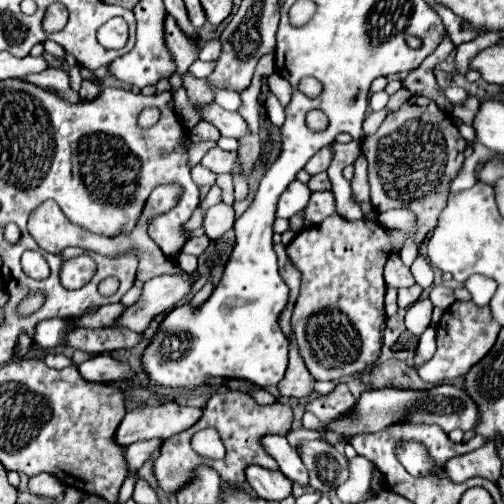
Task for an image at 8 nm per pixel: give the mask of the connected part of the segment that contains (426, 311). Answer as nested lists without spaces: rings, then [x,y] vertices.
[[[418,300],[416,304],[410,306],[410,310],[406,312],[406,328],[420,336],[428,324],[430,324],[430,318],[432,318],[432,302],[430,300]]]

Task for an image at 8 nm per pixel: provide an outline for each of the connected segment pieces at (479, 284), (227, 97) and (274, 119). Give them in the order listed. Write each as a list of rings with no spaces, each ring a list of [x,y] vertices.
[[[470,276],[464,286],[470,290],[472,294],[472,300],[478,304],[478,306],[484,306],[490,302],[490,298],[494,296],[496,292],[496,282],[490,280],[490,278],[484,278],[484,276]]]
[[[216,92],[214,102],[220,104],[222,108],[226,108],[226,110],[236,112],[240,108],[240,94],[236,94],[236,92]]]
[[[268,94],[268,96],[266,96],[266,108],[268,108],[268,118],[270,118],[270,122],[272,122],[276,128],[282,128],[282,124],[284,124],[284,108],[282,108],[282,104],[278,102],[278,98],[272,96],[272,94]]]

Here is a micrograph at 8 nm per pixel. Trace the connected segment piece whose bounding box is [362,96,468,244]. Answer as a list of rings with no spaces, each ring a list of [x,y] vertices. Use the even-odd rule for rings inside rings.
[[[412,96],[396,112],[390,112],[376,134],[364,138],[362,150],[368,158],[368,184],[376,212],[408,208],[418,214],[416,242],[420,244],[434,230],[438,212],[446,202],[452,180],[456,178],[468,142],[460,136],[450,114],[440,110],[434,100]]]

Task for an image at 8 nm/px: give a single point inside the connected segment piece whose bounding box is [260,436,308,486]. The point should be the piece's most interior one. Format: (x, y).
(287, 458)

